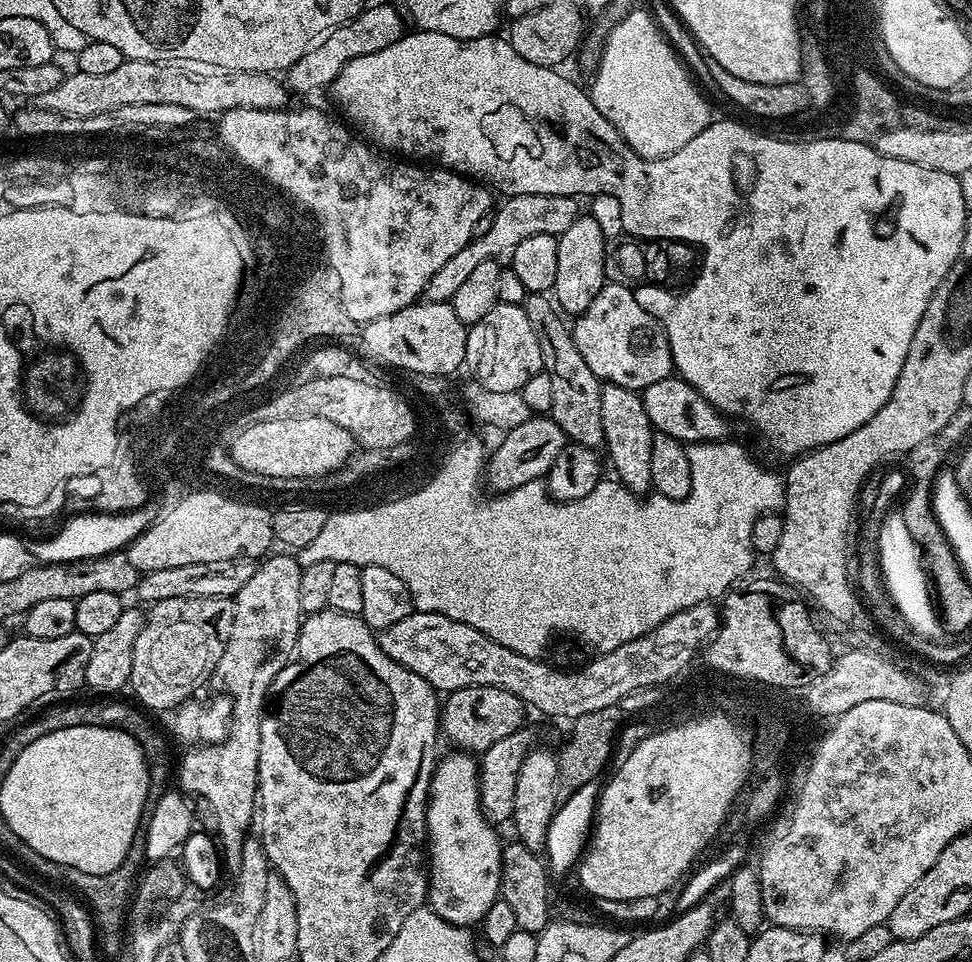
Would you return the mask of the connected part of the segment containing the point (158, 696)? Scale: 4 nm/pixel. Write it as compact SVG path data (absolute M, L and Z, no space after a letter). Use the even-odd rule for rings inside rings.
M166 598L166 602L158 602L147 609L144 625L134 642L128 679L130 692L145 709L167 713L177 704L193 699L199 693L196 691L211 681L218 658L222 658L222 650L226 650L226 642L230 642L230 630L234 626L233 607L233 601L226 598Z

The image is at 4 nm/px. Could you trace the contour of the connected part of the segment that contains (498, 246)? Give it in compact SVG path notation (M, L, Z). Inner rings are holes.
M518 194L501 199L495 211L492 212L493 221L490 230L484 236L477 236L458 250L450 262L430 278L430 282L424 287L423 299L429 304L446 304L451 301L452 295L462 287L462 282L482 262L495 260L511 253L518 242L526 242L526 238L534 238L534 234L550 234L559 237L582 215L581 201L575 196L559 196L558 194Z

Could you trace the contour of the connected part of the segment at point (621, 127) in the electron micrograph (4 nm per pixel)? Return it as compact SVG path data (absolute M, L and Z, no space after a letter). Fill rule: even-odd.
M633 7L617 24L611 25L610 31L612 33L608 40L606 36L602 44L600 65L591 77L590 95L594 106L600 111L601 117L614 125L618 134L622 134L632 151L642 158L657 160L674 154L674 150L682 150L690 138L698 138L698 134L702 134L702 130L706 130L710 123L708 104L703 94L692 85L687 70L680 65L675 50L668 45L667 38L660 33L650 13Z

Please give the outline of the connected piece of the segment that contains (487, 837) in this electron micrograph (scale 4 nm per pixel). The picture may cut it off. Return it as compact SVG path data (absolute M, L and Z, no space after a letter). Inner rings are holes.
M452 750L449 756L439 757L432 781L428 784L428 839L426 867L428 870L428 898L426 904L434 914L450 924L467 929L483 921L486 910L494 906L500 894L500 849L502 840L496 837L484 808L480 805L480 769L475 755Z

